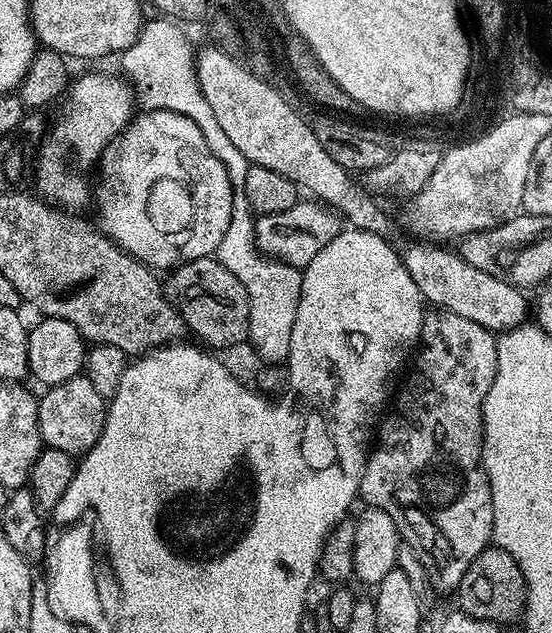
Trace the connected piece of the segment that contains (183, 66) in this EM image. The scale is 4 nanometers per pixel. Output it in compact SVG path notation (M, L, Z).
M157 19L161 21L146 20L141 27L141 34L119 55L121 61L120 72L124 74L130 85L133 87L135 101L142 110L162 109L163 111L175 111L187 115L199 131L203 131L203 139L207 139L207 147L223 163L227 171L230 183L235 187L241 187L245 184L245 176L249 170L250 164L227 139L223 132L223 127L215 120L215 114L211 112L211 106L207 104L207 99L203 99L203 93L197 82L197 71L195 68L195 49L189 46L189 41L176 29L178 26L169 19Z

